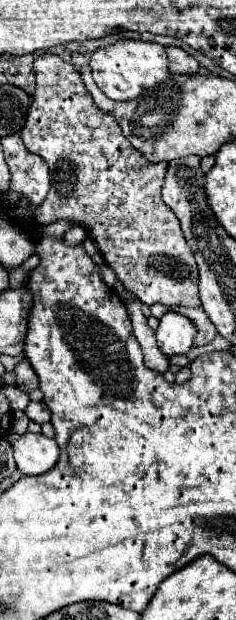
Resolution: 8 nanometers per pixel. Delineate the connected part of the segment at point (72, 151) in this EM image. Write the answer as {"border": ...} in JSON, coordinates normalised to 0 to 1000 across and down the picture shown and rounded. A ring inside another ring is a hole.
{"border":[[[186,87],[144,97],[153,148],[136,155],[110,203],[93,210],[102,235],[186,255],[212,274],[212,310],[195,323],[153,335],[144,348],[169,361],[212,361],[263,352],[305,352],[347,361],[373,377],[398,381],[449,426],[500,442],[517,458],[568,471],[610,490],[661,487],[695,494],[847,494],[839,477],[839,432],[805,397],[788,394],[763,358],[737,342],[686,326],[678,306],[695,297],[703,261],[644,265],[585,242],[559,239],[542,223],[517,216],[475,184],[407,174],[390,155],[364,148],[331,113],[271,100],[254,90]]]}

